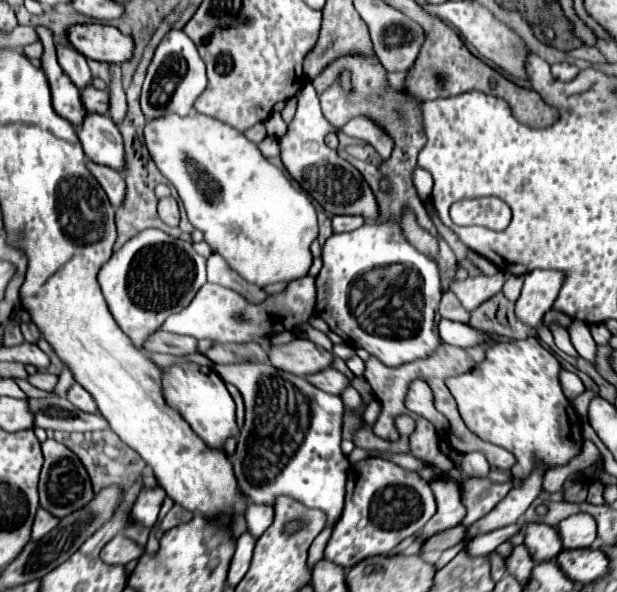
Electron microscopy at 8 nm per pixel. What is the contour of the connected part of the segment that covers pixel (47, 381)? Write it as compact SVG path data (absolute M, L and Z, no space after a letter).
M38 373L38 379L28 379L28 383L32 383L36 389L42 389L42 391L52 391L56 381L58 377L50 373Z

